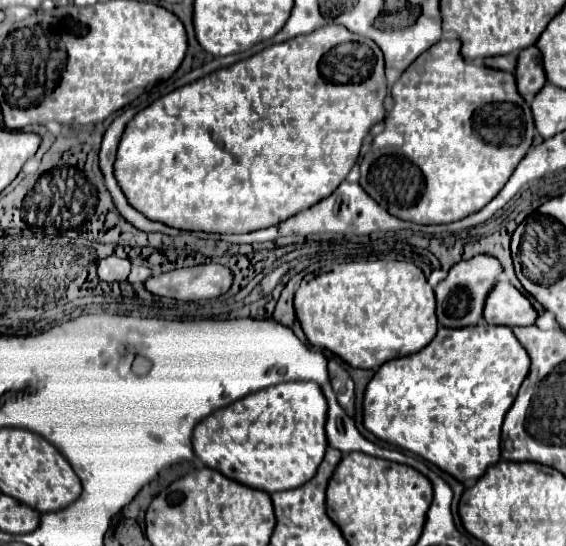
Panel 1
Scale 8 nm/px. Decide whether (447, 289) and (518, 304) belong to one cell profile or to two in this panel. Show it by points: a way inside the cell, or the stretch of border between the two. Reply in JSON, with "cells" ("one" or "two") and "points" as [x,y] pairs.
{"cells":"two","points":[[483,319],[485,301],[487,300],[489,293],[492,291],[492,288],[495,287],[499,280]]}

